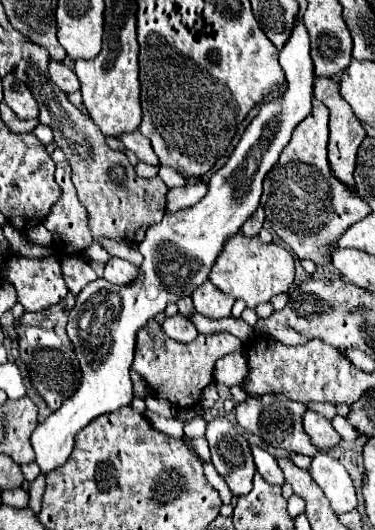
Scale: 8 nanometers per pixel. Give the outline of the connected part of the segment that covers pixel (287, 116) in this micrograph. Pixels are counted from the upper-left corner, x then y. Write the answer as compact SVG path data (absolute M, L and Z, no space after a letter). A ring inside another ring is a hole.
M300 16L296 18L286 46L280 50L280 66L286 74L286 90L262 104L260 112L242 134L230 160L210 178L206 196L190 208L166 212L160 224L148 228L146 238L138 244L140 252L144 254L138 278L130 286L118 286L98 278L76 296L76 306L70 312L66 332L74 344L74 350L78 352L78 360L86 376L82 376L82 386L78 392L70 396L62 408L38 424L32 434L32 448L42 472L50 472L68 460L76 434L94 418L100 414L118 412L122 406L132 404L134 394L130 364L138 330L146 326L148 320L162 314L170 302L178 302L184 294L192 296L192 292L208 280L226 240L236 236L242 224L260 206L264 176L276 164L282 148L290 142L290 134L296 124L310 114L312 108L314 64L310 58L310 36ZM102 362L106 362L106 376L102 376Z

